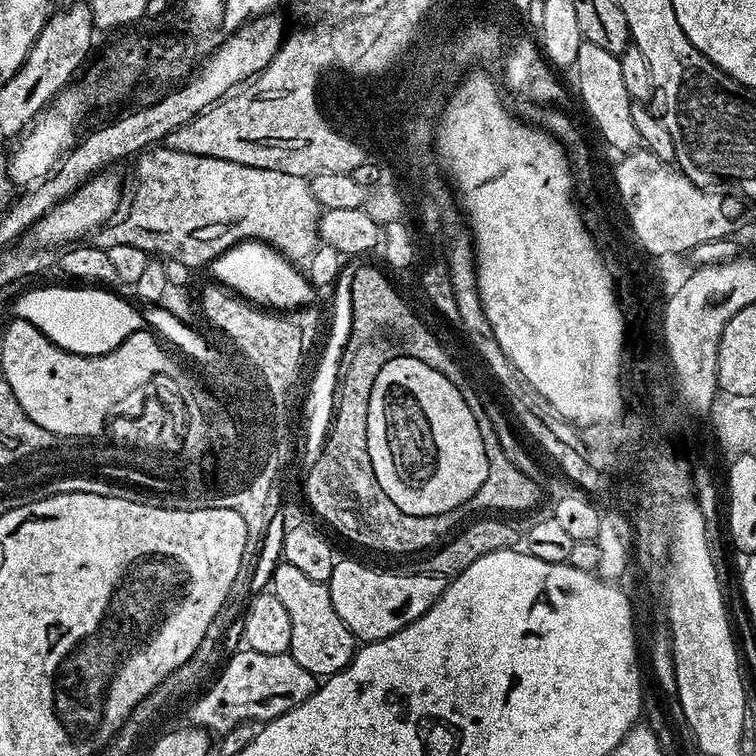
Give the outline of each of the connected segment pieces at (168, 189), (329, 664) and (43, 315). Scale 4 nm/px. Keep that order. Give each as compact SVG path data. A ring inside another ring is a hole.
M167 146L139 153L134 163L136 193L132 205L124 217L95 233L97 248L138 246L153 257L203 269L245 240L268 244L291 262L309 261L322 244L318 231L322 209L305 177L242 166L242 162L226 162L226 158L182 154L182 150Z
M280 562L273 571L270 590L278 602L290 614L290 646L288 652L310 674L317 678L327 678L338 674L354 658L358 641L352 631L338 618L338 610L334 610L334 598L330 598L327 584L314 582L302 574L295 566Z
M48 286L36 288L22 295L14 310L17 319L26 320L48 340L70 353L101 356L116 349L130 334L142 327L141 314L109 289L94 286Z

